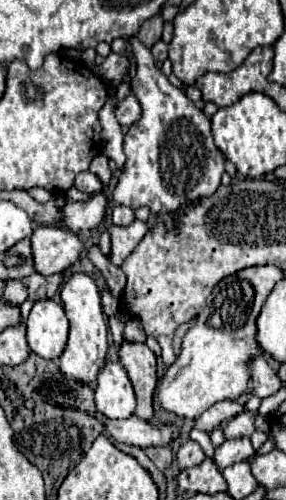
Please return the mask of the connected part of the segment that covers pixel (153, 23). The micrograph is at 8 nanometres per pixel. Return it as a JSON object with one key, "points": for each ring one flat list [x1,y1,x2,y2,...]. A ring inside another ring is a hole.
{"points":[[154,16,150,18,148,22,144,22,144,26,140,28,138,32,138,40,146,46,146,48,152,48,156,42,160,42,160,36,162,36,162,16]]}

